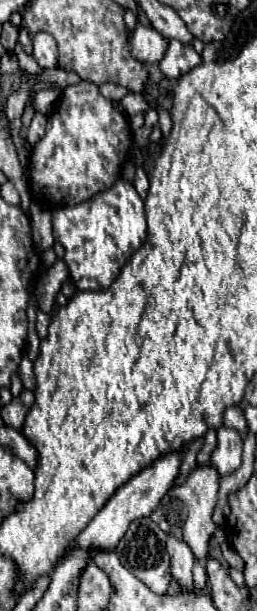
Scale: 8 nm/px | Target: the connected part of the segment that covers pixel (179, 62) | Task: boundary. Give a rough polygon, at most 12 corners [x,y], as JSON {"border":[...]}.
{"border":[[170,39],[160,71],[178,79],[192,71],[200,55]]}

